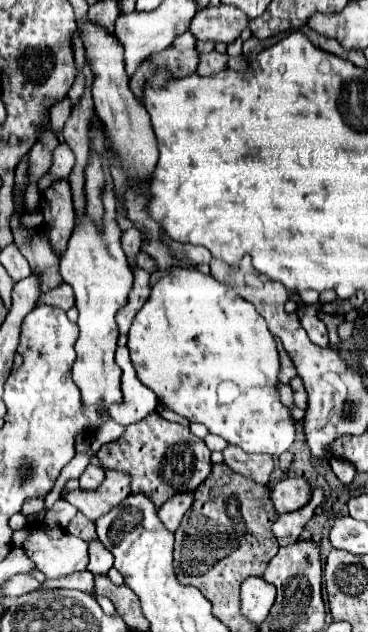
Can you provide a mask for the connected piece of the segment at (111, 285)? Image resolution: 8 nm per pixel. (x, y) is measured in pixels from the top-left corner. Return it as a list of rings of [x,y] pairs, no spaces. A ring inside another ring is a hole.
[[[104,164],[104,172],[106,172],[106,184],[102,190],[102,204],[104,204],[104,216],[102,216],[102,224],[96,224],[86,210],[82,214],[76,214],[76,222],[68,240],[68,248],[64,250],[64,254],[60,256],[60,276],[64,278],[66,284],[70,284],[76,296],[76,308],[80,312],[78,316],[78,328],[80,328],[80,336],[74,344],[76,352],[76,360],[72,366],[72,378],[76,380],[78,388],[81,392],[81,398],[84,404],[96,404],[102,400],[102,420],[106,420],[106,408],[112,402],[120,402],[122,400],[122,392],[120,392],[120,368],[114,362],[114,350],[116,350],[116,340],[118,340],[118,324],[116,324],[116,314],[118,310],[126,304],[126,296],[132,288],[132,270],[126,262],[124,250],[120,246],[120,228],[114,220],[116,214],[116,196],[112,192],[112,176],[110,176],[110,164]]]

